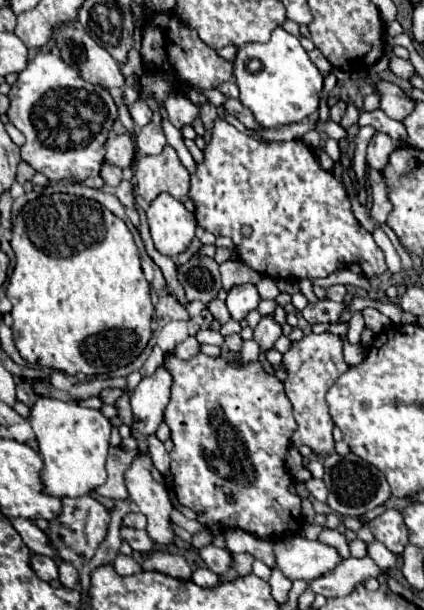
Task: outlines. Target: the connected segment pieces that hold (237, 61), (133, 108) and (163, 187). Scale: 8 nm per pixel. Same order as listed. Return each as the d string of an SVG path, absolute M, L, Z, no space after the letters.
M282 27L272 31L268 43L242 45L234 57L234 79L238 79L240 101L252 111L260 127L280 127L300 123L318 111L322 93L322 73L310 61L298 37Z
M136 101L134 105L130 105L130 115L132 115L134 125L140 129L140 127L144 127L144 125L150 123L150 119L152 119L152 109L150 109L144 101Z
M166 145L160 155L140 155L136 165L138 197L152 203L162 191L174 199L184 199L190 191L190 175L170 145Z

